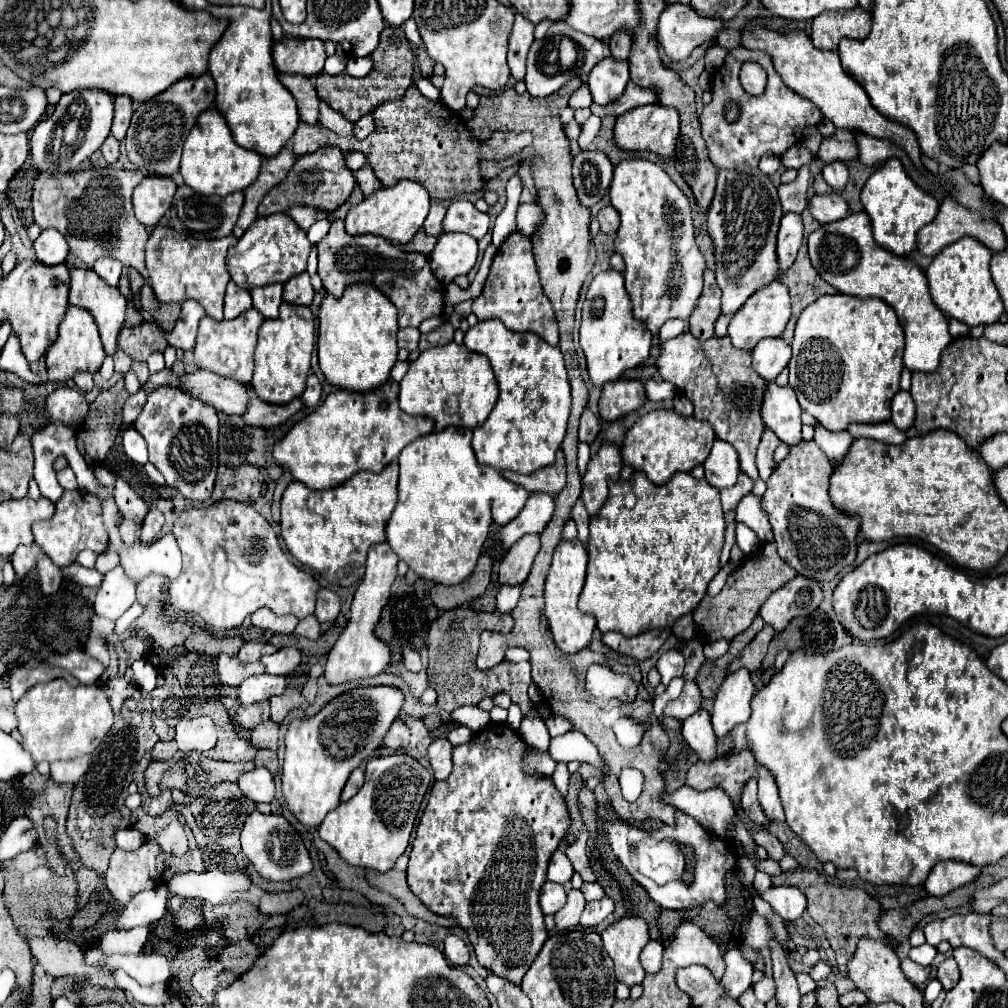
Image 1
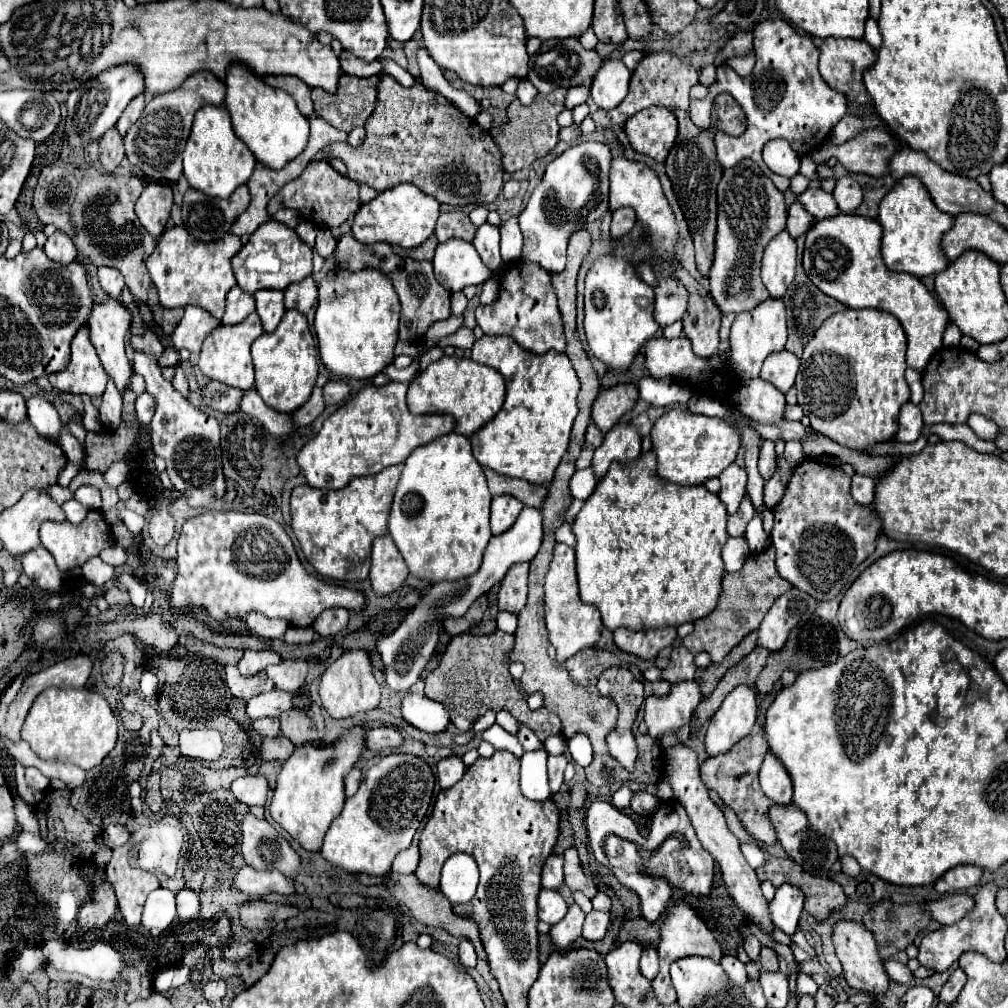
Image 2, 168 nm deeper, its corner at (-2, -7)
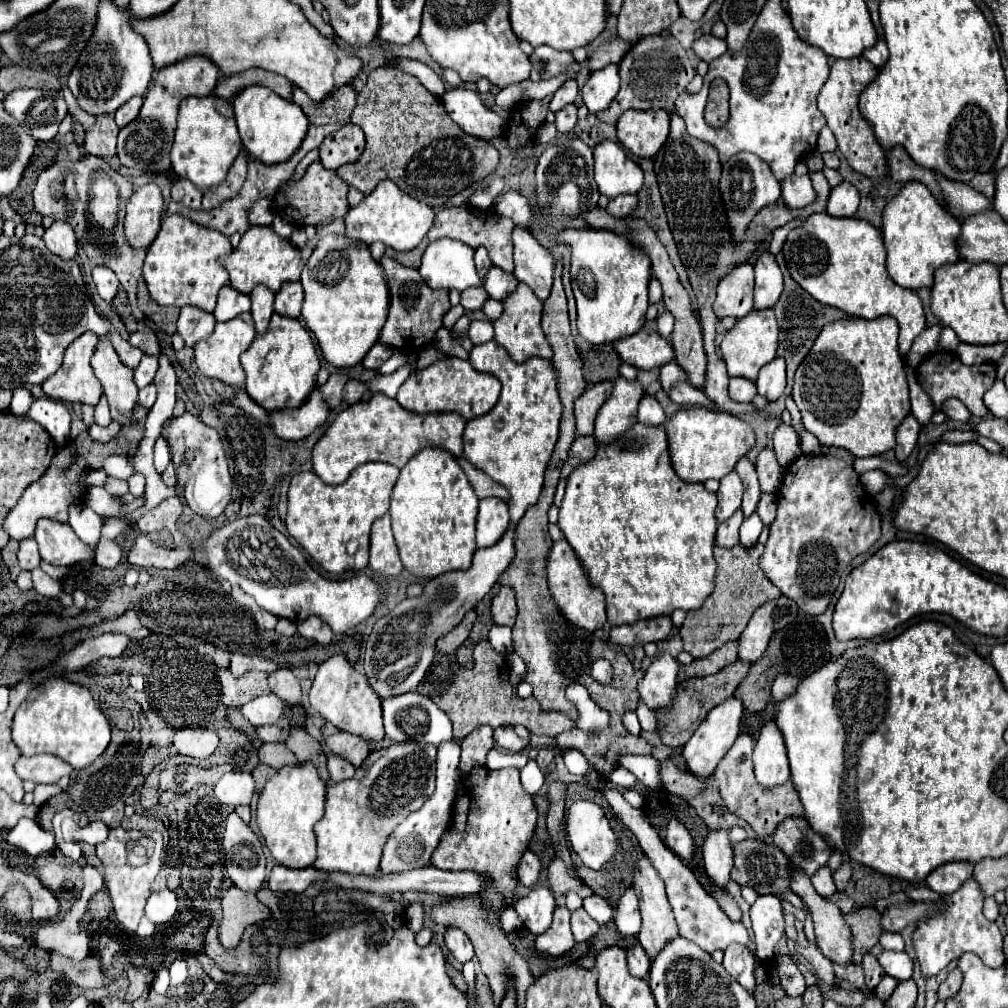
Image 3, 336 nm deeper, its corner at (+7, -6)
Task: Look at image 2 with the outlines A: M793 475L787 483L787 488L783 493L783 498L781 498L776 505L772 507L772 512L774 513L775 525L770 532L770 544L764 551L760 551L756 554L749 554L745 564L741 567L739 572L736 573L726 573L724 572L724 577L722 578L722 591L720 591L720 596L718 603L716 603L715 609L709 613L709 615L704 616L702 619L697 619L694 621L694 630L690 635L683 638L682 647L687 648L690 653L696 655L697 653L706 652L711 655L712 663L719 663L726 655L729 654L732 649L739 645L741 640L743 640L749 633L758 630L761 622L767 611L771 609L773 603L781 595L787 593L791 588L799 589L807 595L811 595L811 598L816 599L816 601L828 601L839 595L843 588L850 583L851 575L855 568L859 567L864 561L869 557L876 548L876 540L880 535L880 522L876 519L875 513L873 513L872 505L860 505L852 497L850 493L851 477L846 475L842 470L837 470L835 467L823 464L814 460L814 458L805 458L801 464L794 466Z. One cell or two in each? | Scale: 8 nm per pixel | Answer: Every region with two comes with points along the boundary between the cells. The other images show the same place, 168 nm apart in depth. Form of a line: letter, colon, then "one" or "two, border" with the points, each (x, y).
A: two, border (770, 544), (775, 550), (776, 571), (793, 587)

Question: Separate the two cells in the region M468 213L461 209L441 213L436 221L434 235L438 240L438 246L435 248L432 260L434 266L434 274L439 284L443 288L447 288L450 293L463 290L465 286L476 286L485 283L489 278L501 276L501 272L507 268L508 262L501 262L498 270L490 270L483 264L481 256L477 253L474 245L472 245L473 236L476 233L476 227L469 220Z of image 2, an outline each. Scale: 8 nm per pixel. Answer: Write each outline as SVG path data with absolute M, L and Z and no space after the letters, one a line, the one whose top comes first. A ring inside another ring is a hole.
M461 209L441 213L434 229L438 244L446 243L451 238L472 242L476 227L469 219L468 213Z
M458 238L438 244L432 263L436 279L450 293L461 291L465 286L483 284L495 273L500 277L508 265L508 262L501 262L496 272L488 269L472 242Z

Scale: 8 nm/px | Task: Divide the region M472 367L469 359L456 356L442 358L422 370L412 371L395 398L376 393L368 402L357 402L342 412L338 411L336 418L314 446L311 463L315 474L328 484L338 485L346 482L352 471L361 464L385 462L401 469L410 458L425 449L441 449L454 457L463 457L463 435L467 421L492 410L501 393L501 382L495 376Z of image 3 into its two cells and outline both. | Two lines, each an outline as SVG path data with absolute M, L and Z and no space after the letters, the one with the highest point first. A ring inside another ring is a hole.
M456 356L446 357L422 368L414 370L400 386L395 399L405 410L417 414L456 412L467 421L478 418L492 410L501 393L501 382L492 374L474 370L469 359Z
M376 393L368 402L357 402L338 415L315 444L311 463L315 474L328 484L346 482L361 464L385 462L404 468L410 458L425 449L441 449L463 457L467 419L456 412L417 414L405 410L395 398Z

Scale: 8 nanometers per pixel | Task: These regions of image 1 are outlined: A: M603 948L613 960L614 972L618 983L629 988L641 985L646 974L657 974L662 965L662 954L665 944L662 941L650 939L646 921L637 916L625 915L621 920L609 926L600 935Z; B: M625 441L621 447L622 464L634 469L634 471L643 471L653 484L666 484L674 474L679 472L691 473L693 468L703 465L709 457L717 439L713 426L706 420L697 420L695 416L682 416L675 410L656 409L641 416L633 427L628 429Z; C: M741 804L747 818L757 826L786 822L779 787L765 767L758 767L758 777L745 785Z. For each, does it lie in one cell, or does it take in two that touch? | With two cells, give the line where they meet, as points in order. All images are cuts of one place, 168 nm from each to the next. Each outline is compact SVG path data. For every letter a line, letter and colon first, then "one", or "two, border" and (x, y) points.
A: two, border (650, 939), (644, 945), (639, 955), (640, 966), (646, 973)
B: one
C: two, border (756, 778), (758, 802), (764, 813), (772, 821)

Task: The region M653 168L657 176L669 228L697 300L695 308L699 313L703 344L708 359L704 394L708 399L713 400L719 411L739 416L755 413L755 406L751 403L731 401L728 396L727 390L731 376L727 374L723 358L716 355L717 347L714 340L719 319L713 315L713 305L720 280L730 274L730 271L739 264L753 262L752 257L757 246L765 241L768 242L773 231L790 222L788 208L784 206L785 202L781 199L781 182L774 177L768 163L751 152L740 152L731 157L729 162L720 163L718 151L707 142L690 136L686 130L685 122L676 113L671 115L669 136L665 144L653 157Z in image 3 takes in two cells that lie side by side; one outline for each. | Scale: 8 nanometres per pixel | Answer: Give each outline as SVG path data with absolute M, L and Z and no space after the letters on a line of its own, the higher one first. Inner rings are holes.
M676 113L671 115L669 136L665 144L653 157L653 168L669 228L697 300L695 308L699 313L703 344L708 359L704 394L708 399L713 400L719 411L739 416L755 413L755 406L751 403L731 401L728 396L731 376L727 374L723 358L716 355L717 347L714 340L719 319L713 315L713 305L720 280L739 264L753 262L752 257L757 246L765 241L768 242L773 231L790 222L788 208L784 206L785 202L782 199L778 199L775 204L762 207L762 210L758 211L748 224L743 240L734 241L725 203L719 190L723 163L720 163L718 151L707 142L690 136L685 122Z
M743 151L735 154L729 162L723 163L723 171L720 177L719 190L721 198L727 210L728 223L734 241L741 241L754 216L762 207L775 204L781 199L781 182L774 177L768 163L761 160L756 154Z

